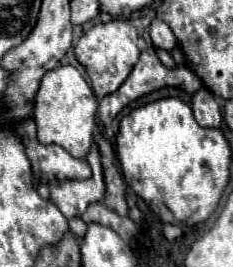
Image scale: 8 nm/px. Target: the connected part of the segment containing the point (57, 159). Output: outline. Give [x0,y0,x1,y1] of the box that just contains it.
[16,119,92,181]

